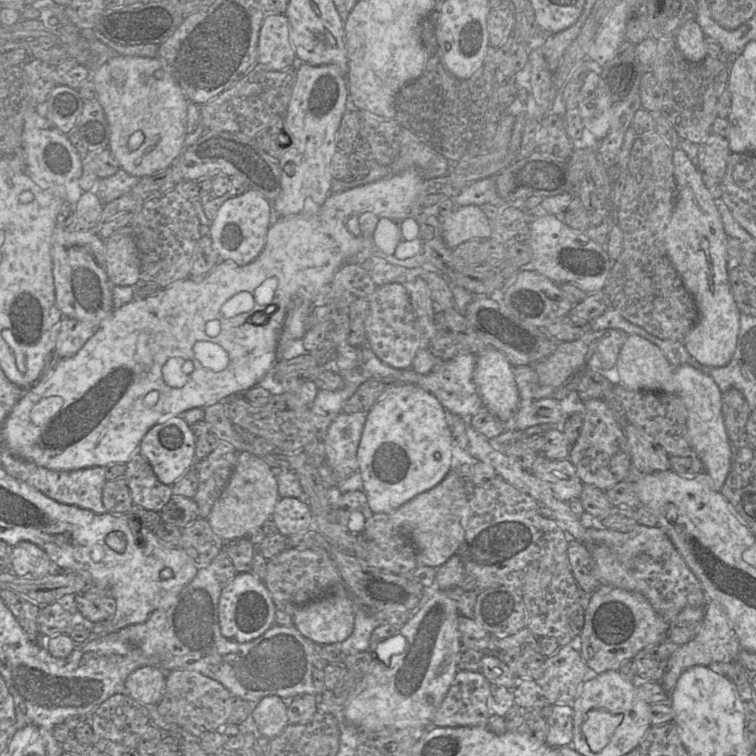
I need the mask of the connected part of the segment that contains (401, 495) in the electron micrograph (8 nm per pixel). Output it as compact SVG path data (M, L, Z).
M399 384L397 387L387 390L367 412L365 425L357 449L358 471L362 478L362 490L366 494L369 507L373 513L389 514L420 493L428 491L439 484L451 470L452 450L453 437L446 422L445 409L433 394L414 384Z

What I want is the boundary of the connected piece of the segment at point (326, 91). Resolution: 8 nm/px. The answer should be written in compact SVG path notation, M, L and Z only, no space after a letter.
M303 63L297 70L284 116L284 131L290 138L290 144L277 160L281 170L281 192L271 202L279 216L314 214L331 194L331 163L338 151L336 133L347 111L349 97L347 77L336 65L314 66Z

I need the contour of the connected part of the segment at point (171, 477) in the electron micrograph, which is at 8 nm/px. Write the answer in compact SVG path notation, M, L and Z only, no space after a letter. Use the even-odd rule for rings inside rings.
M172 416L164 422L152 426L143 436L138 452L146 458L156 477L171 486L190 469L195 456L196 436L181 416Z

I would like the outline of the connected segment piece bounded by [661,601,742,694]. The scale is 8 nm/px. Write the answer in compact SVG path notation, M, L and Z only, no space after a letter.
M707 601L704 607L704 616L694 638L687 644L677 647L670 655L661 684L671 694L680 675L695 665L718 665L738 661L741 644L737 638L728 615L722 605L716 601Z

